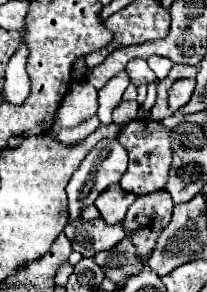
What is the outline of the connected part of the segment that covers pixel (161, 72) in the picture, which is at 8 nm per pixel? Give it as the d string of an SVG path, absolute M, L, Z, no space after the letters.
M157 55L149 57L149 59L147 59L147 63L149 63L151 71L153 71L159 79L167 77L167 75L169 75L169 71L171 71L171 67L173 67L173 63L171 63L171 61L167 61L167 59L163 59L163 57L157 57Z

